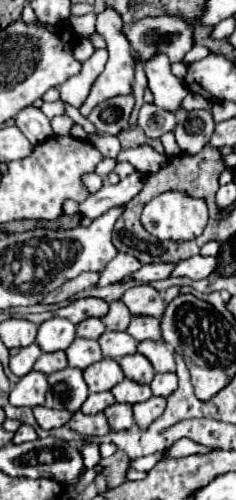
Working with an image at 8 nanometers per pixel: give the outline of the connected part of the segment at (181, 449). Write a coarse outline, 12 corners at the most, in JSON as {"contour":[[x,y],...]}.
{"contour":[[181,438],[169,448],[167,456],[207,454],[213,448]]}

